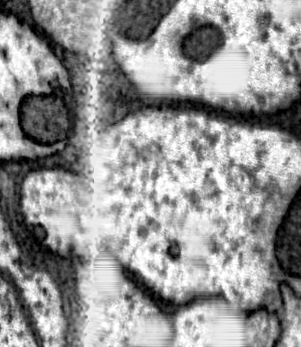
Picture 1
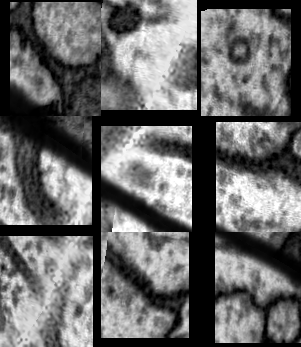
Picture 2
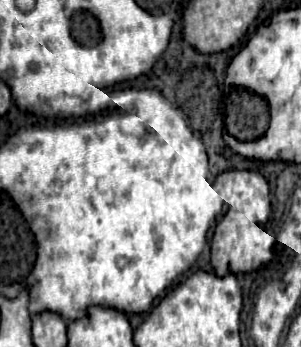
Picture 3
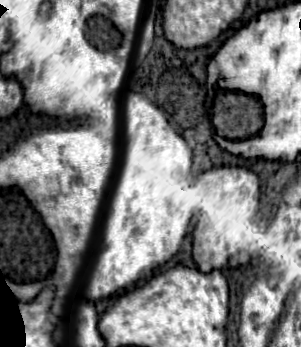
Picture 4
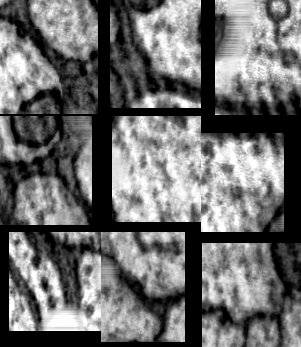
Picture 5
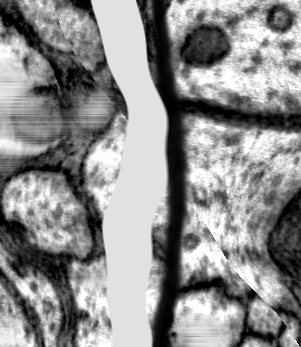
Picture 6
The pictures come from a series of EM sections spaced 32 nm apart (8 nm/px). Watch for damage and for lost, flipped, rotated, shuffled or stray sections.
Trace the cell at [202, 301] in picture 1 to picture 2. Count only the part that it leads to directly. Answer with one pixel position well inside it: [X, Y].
[233, 325]

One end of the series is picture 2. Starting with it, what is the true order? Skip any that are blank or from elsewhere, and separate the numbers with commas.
2, 5, 3, 6, 4, 1

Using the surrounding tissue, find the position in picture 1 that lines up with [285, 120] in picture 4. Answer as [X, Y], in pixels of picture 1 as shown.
[1, 122]

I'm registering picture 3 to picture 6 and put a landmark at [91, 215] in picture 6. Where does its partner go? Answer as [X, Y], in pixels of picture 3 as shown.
[212, 233]

